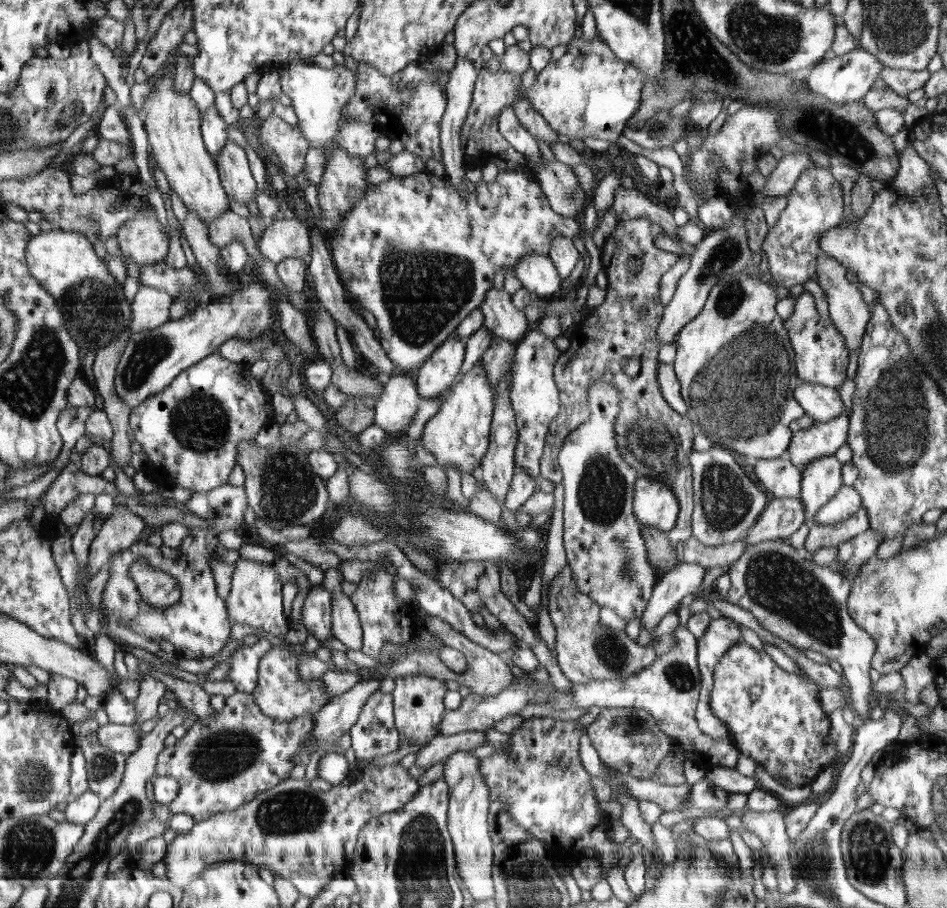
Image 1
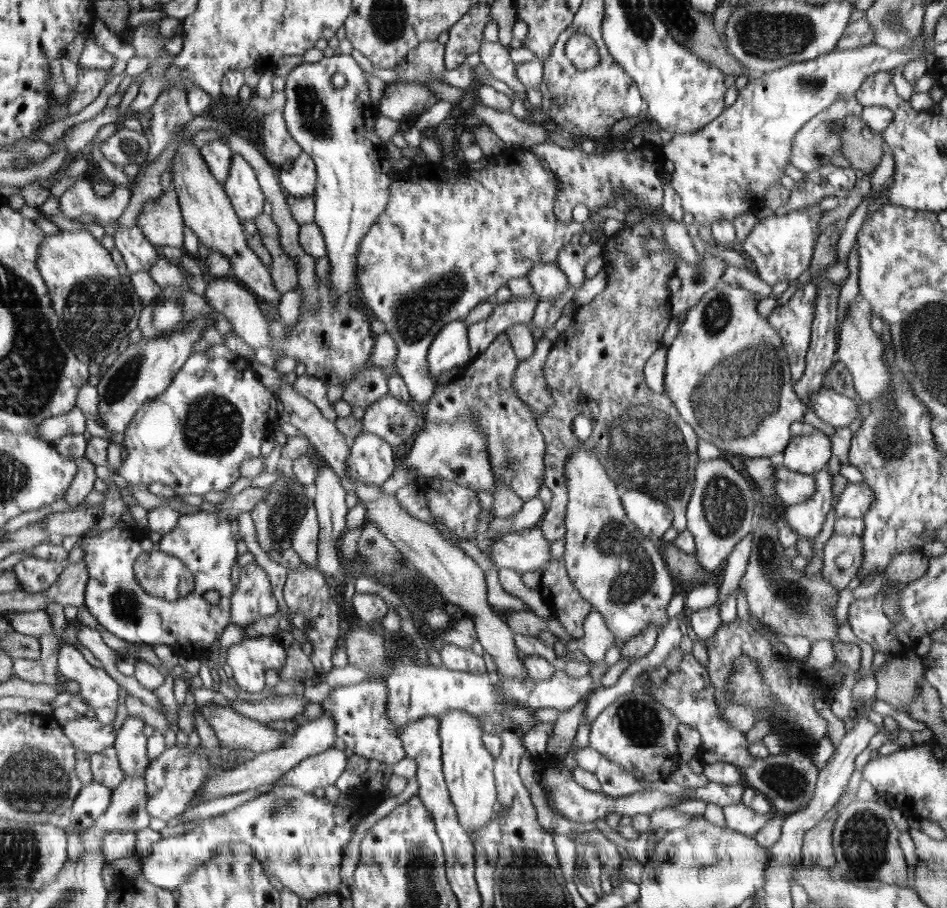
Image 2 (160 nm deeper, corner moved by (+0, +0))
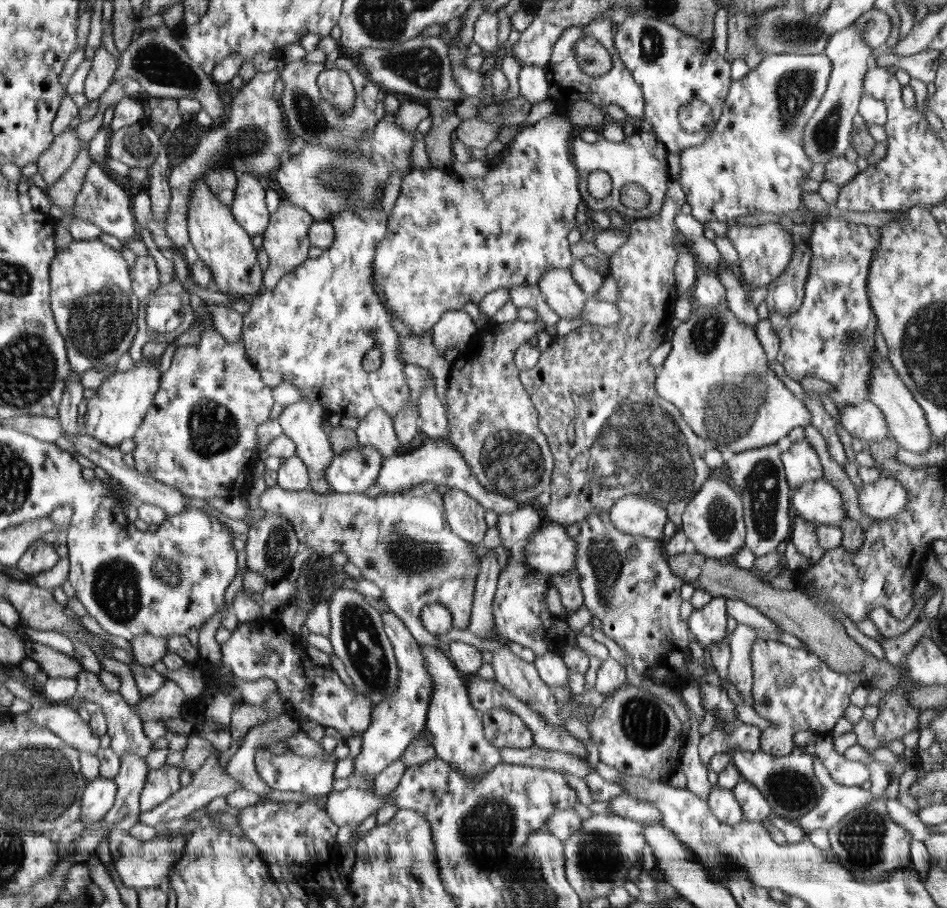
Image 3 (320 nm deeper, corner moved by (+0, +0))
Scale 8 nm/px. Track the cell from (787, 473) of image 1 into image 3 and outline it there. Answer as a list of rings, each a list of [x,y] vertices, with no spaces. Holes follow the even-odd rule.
[[[824,476],[818,480],[804,482],[792,490],[790,497],[796,516],[814,525],[840,527],[846,521],[842,493],[837,491]]]

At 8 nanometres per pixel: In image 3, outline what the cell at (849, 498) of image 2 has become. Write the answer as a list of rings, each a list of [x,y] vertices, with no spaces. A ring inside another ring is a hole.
[[[881,476],[874,484],[864,484],[861,489],[858,495],[861,510],[865,515],[877,521],[900,515],[909,501],[906,489],[892,477]]]

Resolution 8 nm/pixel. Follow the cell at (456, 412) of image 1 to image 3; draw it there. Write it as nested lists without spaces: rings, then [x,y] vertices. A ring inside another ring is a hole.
[[[427,437],[420,447],[411,450],[408,454],[384,457],[375,484],[378,484],[384,492],[394,493],[399,489],[411,488],[424,481],[432,481],[467,492],[468,496],[477,500],[485,510],[494,510],[498,516],[514,512],[521,503],[521,501],[516,501],[482,486],[476,475],[472,474],[466,458],[455,449],[449,439],[434,440]]]

